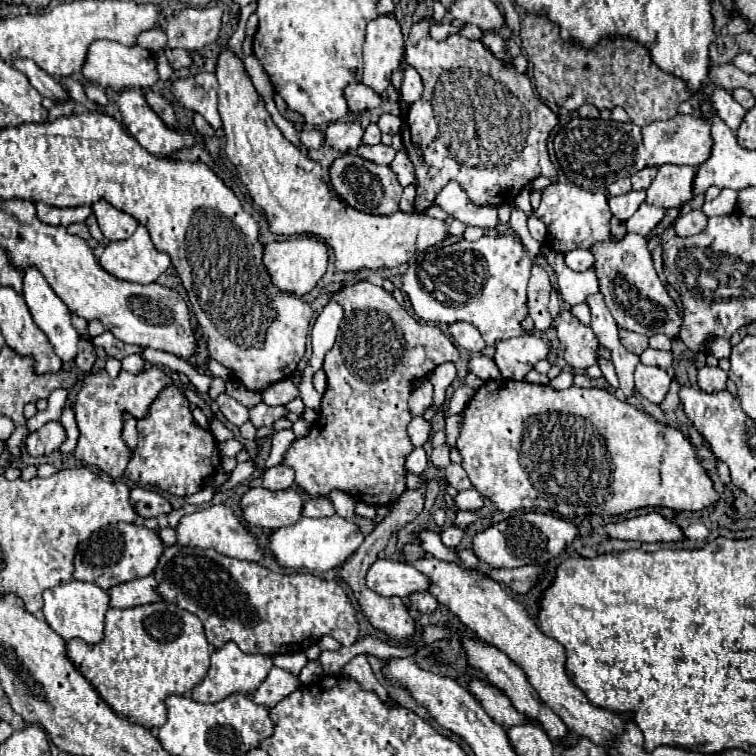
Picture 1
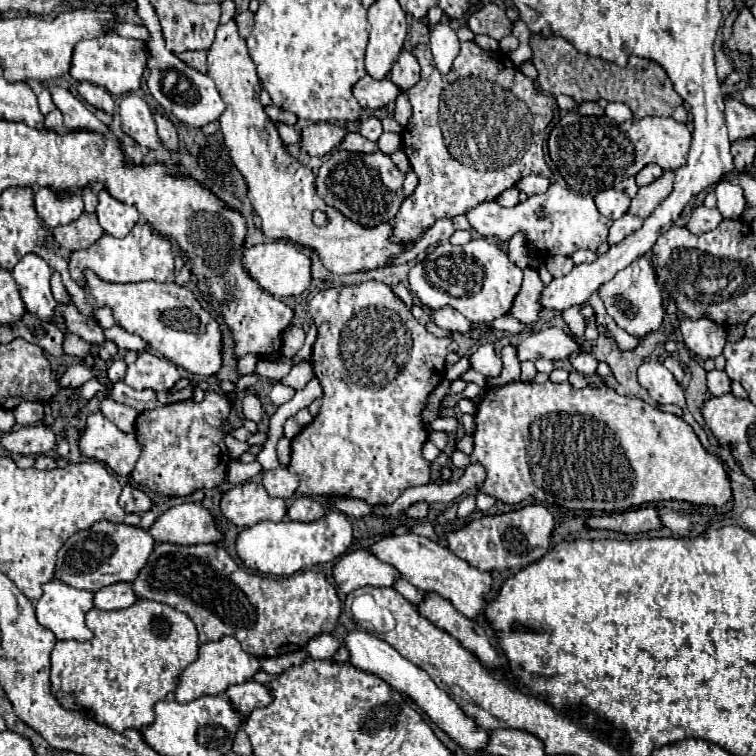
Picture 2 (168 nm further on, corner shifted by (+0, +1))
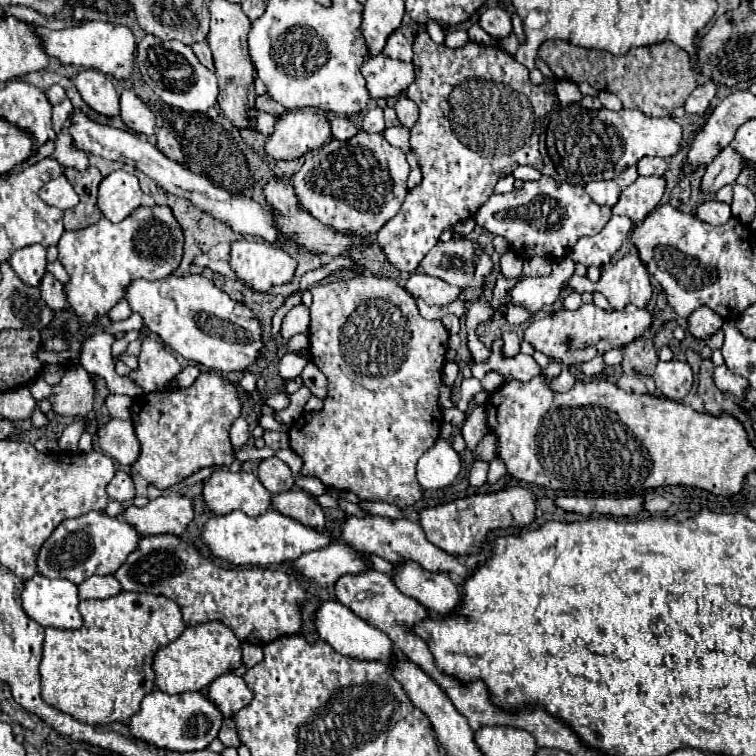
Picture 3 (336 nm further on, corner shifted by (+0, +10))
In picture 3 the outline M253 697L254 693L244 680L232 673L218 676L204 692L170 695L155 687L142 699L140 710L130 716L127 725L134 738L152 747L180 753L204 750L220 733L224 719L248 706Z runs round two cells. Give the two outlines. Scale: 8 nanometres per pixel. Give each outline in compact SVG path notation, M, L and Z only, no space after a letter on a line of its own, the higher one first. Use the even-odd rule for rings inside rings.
M232 673L218 676L204 693L208 700L220 709L224 719L230 718L235 712L248 706L254 697L254 693L246 686L244 680Z
M155 687L142 699L140 710L130 716L127 725L130 734L137 740L144 740L152 747L182 753L208 748L208 744L220 733L223 721L220 709L208 700L204 692L170 695Z

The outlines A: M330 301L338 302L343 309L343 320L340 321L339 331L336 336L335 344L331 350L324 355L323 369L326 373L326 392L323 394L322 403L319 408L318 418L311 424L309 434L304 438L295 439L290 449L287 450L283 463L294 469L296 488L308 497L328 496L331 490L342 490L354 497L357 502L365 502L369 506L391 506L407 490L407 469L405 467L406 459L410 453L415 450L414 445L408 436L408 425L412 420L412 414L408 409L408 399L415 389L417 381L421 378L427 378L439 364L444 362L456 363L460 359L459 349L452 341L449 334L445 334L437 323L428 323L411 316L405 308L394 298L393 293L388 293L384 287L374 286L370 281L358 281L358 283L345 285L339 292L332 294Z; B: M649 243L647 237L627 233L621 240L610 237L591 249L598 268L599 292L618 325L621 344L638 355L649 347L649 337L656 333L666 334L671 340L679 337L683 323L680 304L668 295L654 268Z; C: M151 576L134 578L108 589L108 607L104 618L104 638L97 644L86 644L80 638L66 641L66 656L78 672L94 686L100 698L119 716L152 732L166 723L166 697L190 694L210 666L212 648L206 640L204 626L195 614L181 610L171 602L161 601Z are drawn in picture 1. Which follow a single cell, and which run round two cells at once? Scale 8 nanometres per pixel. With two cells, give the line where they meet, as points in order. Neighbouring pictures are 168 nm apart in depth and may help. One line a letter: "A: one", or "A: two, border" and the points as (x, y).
A: one
B: two, border (619, 329), (627, 329), (648, 337)
C: two, border (160, 601), (143, 603), (133, 607), (109, 608)

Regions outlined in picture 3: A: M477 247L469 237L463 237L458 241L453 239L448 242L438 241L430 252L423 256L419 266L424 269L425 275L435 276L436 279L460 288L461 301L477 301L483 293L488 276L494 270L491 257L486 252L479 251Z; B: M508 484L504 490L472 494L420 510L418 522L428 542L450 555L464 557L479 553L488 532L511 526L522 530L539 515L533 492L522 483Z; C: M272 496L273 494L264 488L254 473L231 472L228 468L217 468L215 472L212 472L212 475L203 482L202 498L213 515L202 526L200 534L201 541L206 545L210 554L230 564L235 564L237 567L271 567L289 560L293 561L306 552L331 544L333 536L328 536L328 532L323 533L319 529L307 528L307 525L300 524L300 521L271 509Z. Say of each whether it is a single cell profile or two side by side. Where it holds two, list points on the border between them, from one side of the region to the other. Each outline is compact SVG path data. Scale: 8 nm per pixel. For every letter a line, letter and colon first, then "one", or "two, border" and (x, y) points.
A: one
B: one
C: two, border (270, 509), (254, 516), (248, 515), (240, 509), (232, 509), (224, 514), (213, 515)

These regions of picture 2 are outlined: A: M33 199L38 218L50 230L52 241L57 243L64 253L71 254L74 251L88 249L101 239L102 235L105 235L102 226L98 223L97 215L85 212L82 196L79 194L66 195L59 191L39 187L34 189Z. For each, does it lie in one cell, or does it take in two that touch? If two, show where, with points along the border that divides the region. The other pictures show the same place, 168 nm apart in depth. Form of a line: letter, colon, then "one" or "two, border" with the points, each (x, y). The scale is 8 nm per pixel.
A: two, border (85, 212), (82, 212), (74, 220), (66, 224), (55, 226), (50, 231)

